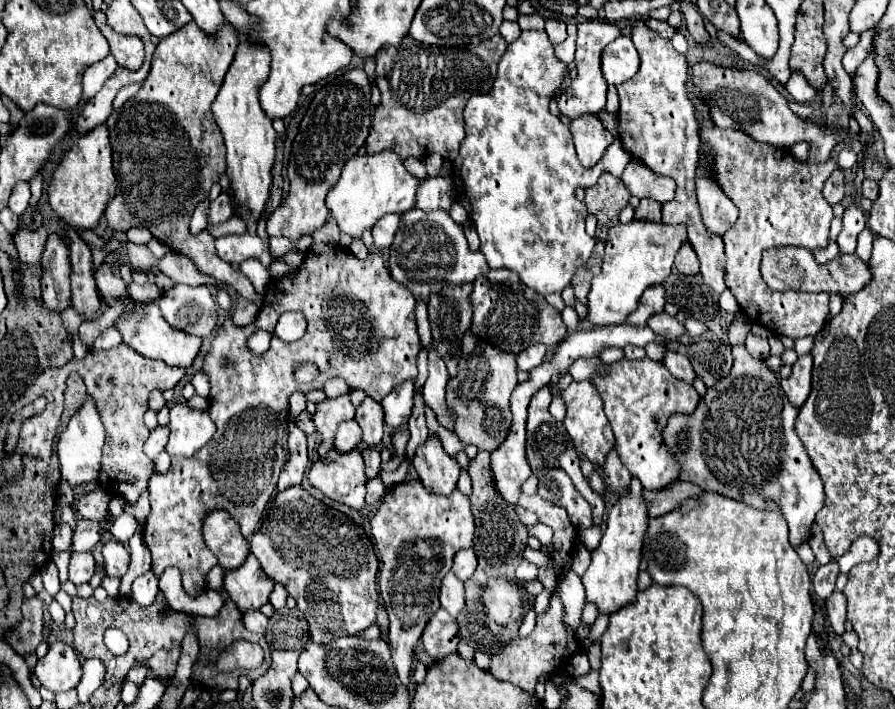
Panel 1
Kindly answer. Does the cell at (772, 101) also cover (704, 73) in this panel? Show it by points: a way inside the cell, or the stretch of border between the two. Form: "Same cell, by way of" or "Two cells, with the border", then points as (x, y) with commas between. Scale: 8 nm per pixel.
Same cell, by way of (727, 83)

